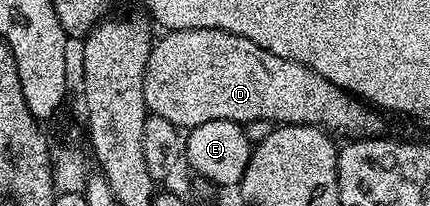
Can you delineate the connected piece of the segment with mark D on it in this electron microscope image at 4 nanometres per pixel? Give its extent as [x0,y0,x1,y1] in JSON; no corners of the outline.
[144,28,386,141]

